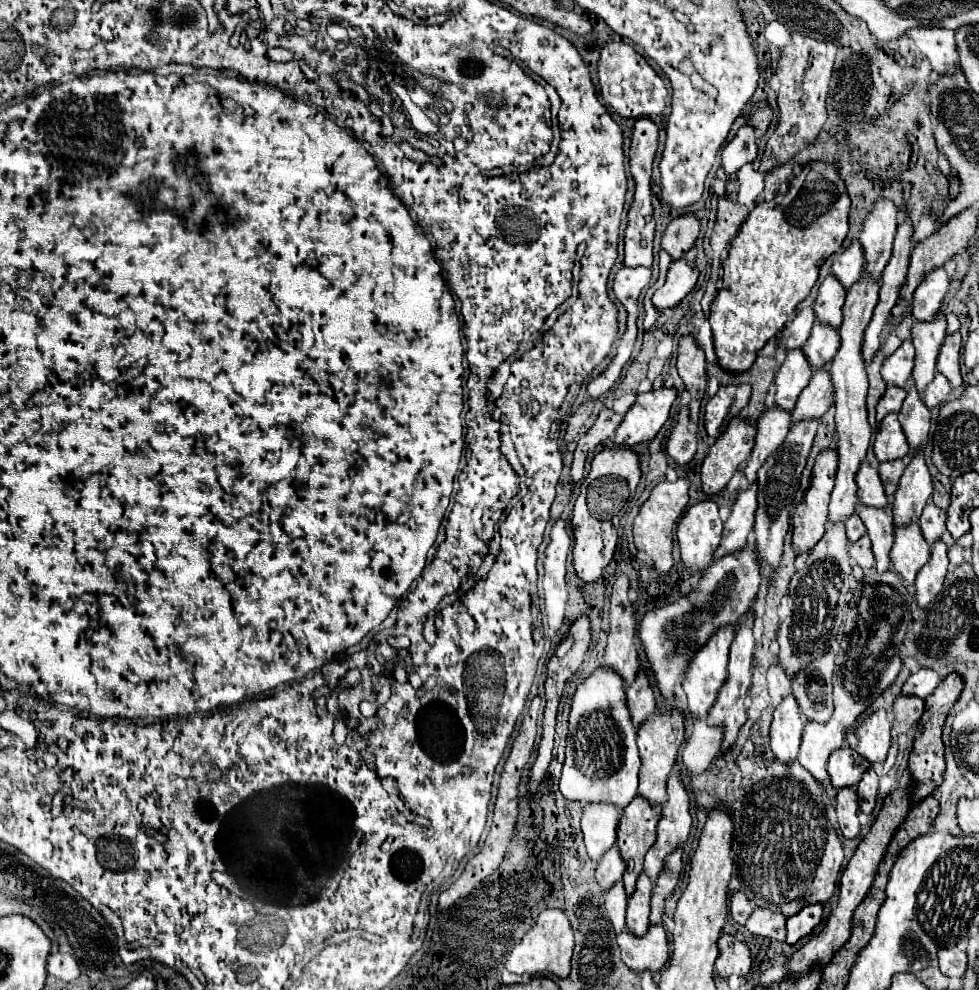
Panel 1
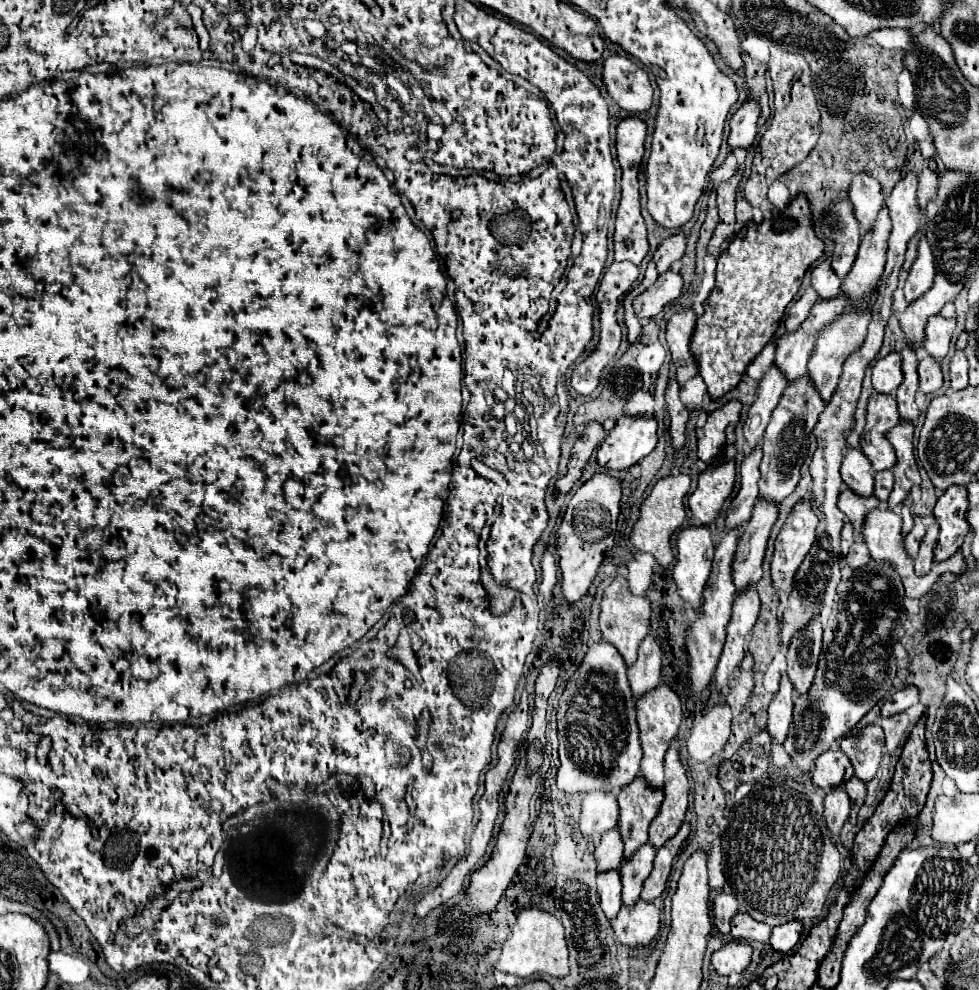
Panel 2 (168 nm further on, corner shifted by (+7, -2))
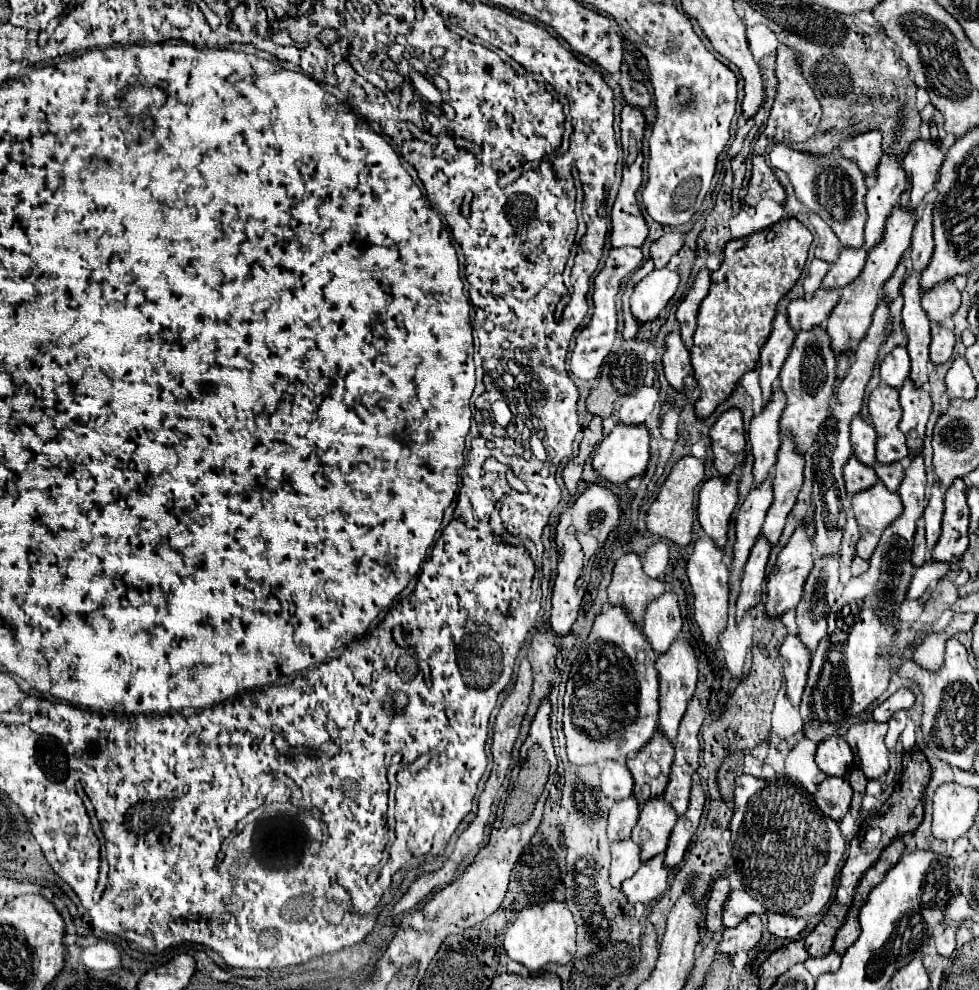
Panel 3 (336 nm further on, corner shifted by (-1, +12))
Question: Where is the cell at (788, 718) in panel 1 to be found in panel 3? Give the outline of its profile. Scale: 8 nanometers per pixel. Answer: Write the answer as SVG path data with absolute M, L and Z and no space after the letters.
M790 632L786 636L780 654L782 654L782 672L786 678L786 694L792 700L792 704L798 706L808 680L812 654L806 648L806 644L800 640L798 632Z

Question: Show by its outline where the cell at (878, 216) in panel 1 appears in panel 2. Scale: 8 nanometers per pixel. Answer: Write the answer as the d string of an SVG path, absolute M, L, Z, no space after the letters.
M856 174L850 186L850 202L854 206L854 216L862 232L874 228L878 212L884 208L884 194L880 184L870 174Z

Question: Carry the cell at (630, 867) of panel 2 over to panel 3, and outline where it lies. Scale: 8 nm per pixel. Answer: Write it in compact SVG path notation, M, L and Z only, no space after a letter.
M664 796L650 798L642 804L640 818L632 830L632 840L640 846L642 860L648 860L666 850L676 820L678 814L664 800Z

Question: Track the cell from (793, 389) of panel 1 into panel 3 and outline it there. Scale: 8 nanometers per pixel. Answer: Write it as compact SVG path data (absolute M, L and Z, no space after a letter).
M818 288L812 298L798 298L788 304L788 320L792 328L798 330L810 330L812 326L820 326L830 316L832 308L836 306L840 298L838 290Z

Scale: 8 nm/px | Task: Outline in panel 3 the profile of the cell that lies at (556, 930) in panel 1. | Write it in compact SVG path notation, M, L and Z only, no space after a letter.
M548 902L544 906L526 906L522 912L518 912L514 924L506 930L504 936L504 950L506 954L526 966L530 972L538 972L546 964L568 964L576 954L576 924L562 902Z

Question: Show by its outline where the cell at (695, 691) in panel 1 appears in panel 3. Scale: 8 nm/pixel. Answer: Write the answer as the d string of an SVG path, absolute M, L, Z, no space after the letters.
M768 476L762 484L754 486L738 510L734 564L732 564L732 576L730 576L732 582L740 580L742 576L742 568L748 560L748 554L758 534L762 532L762 524L770 504L772 504L772 476Z

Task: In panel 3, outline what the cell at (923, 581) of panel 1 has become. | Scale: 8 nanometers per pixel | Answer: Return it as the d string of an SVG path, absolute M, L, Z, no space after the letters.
M936 482L930 492L928 506L924 510L924 520L926 520L926 540L928 540L928 554L932 552L934 544L938 542L940 536L940 526L942 526L942 514L944 514L944 494L940 490L940 484Z

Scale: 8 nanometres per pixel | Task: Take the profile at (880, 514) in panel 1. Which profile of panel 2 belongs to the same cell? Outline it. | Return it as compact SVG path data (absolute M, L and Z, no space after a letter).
M844 490L838 498L838 508L850 518L854 530L860 534L864 528L864 520L868 516L868 512L874 508L880 508L880 500L876 500L874 496L870 496L870 498L856 496L854 492Z

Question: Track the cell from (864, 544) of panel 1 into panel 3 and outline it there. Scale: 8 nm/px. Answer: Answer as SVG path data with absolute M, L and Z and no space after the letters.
M868 532L868 534L860 536L858 546L856 546L858 556L860 556L860 558L864 558L864 560L870 560L872 552L876 550L876 544L878 544L878 536L876 536L876 534L870 534L870 532Z

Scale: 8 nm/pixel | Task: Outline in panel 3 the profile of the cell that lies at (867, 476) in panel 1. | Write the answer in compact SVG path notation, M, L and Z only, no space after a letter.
M860 414L852 420L850 424L850 430L852 430L852 448L854 448L854 454L856 458L860 458L860 462L868 464L868 466L874 466L876 464L876 432L874 428L860 418Z

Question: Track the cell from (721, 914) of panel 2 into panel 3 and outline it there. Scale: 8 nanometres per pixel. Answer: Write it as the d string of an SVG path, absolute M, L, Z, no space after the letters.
M724 876L714 880L708 902L706 902L706 924L704 924L704 928L708 932L714 932L714 930L722 928L720 926L720 914L722 914L724 902L728 898L728 890L730 890L730 884L728 884L728 880Z

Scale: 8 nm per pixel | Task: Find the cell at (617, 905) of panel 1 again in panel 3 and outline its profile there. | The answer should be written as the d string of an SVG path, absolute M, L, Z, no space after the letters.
M620 840L612 842L612 866L610 866L610 882L620 888L626 878L630 878L640 868L640 848L636 842Z

